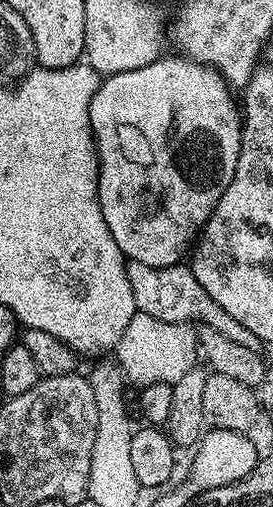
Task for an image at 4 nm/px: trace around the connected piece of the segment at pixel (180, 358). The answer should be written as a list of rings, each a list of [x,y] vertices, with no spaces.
[[[136,312],[126,331],[122,331],[122,339],[114,350],[115,360],[119,361],[125,378],[131,384],[133,381],[136,387],[143,387],[155,381],[177,381],[186,375],[186,371],[197,368],[198,333],[191,328],[193,326],[188,323],[166,323],[151,315]]]

